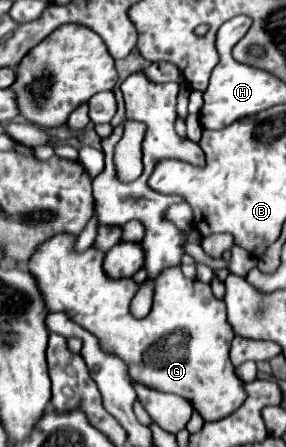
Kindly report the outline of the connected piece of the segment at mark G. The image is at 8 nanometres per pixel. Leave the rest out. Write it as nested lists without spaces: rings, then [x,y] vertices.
[[[58,234],[50,240],[46,240],[36,254],[28,260],[28,270],[36,276],[40,290],[44,294],[44,302],[48,304],[50,312],[64,312],[68,314],[76,324],[92,332],[96,338],[100,338],[100,344],[116,352],[128,366],[130,366],[130,376],[132,380],[160,390],[168,394],[178,394],[184,400],[188,400],[194,410],[204,418],[204,422],[214,422],[220,418],[226,418],[232,414],[240,404],[246,400],[246,390],[244,382],[236,376],[234,366],[230,362],[230,344],[234,340],[232,326],[226,320],[226,306],[222,300],[218,300],[210,286],[200,282],[200,280],[188,280],[184,278],[180,268],[170,268],[164,270],[164,276],[156,280],[156,290],[154,290],[154,304],[148,316],[144,318],[134,318],[130,314],[130,300],[134,298],[138,284],[130,278],[122,280],[112,280],[106,276],[102,268],[104,252],[96,248],[88,248],[86,252],[78,254],[74,252],[74,236]]]

